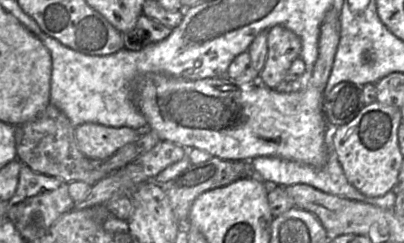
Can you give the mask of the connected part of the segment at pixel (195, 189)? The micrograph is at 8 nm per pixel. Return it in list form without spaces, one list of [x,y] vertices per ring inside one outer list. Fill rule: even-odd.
[[[212,156],[208,161],[200,164],[191,164],[185,171],[172,180],[160,184],[169,197],[173,213],[177,221],[183,226],[187,220],[190,208],[195,199],[205,191],[228,185],[236,180],[255,176],[249,160],[223,160]]]

